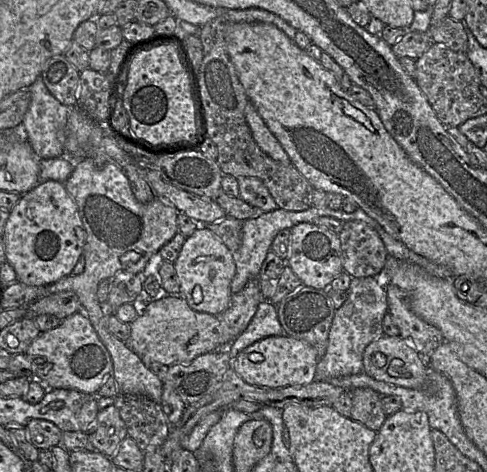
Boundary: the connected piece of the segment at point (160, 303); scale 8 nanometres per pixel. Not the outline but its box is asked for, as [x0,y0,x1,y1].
[124,295,229,368]

